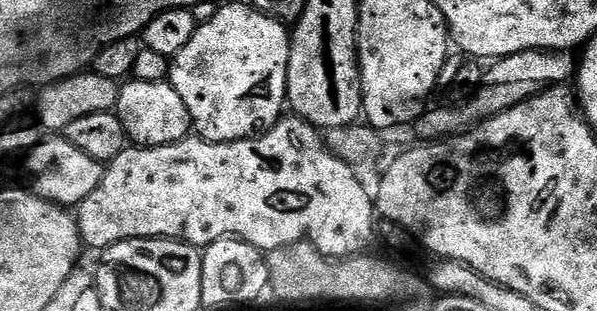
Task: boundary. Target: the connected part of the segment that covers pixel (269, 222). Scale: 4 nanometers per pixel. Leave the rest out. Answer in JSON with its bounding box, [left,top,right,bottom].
[77,116,376,260]

